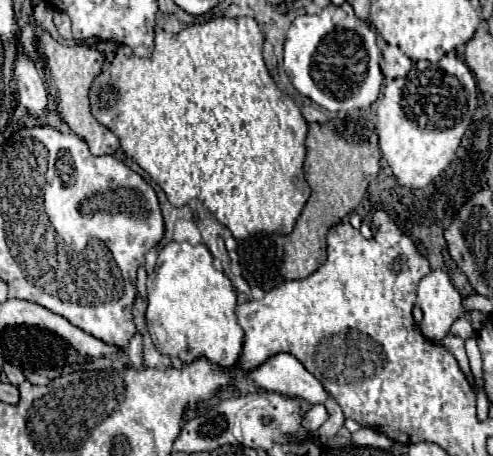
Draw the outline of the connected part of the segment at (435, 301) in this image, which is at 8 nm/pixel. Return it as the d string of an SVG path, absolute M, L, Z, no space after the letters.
M433 270L417 286L417 306L423 310L421 332L439 342L451 324L461 316L461 296L451 284L447 272Z

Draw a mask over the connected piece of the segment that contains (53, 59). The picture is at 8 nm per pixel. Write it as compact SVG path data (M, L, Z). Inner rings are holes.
M43 32L37 38L37 46L41 56L45 58L45 82L49 86L51 96L57 102L57 110L63 122L69 124L71 132L75 132L79 138L83 138L91 150L93 156L103 156L103 154L115 154L115 150L119 148L119 140L117 136L107 130L105 126L101 126L93 116L91 116L91 108L89 108L89 88L93 78L101 72L103 66L103 56L99 50L87 46L87 44L77 44L77 46L63 46L57 40L53 40L47 32Z

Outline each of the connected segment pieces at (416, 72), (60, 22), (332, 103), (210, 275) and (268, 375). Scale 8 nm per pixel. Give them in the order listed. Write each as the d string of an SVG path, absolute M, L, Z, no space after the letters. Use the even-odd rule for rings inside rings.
M451 52L451 54L445 54L437 64L429 64L427 60L421 60L421 62L417 62L417 64L411 68L411 72L409 72L405 78L397 78L397 80L389 82L389 84L383 88L383 98L381 98L379 106L377 106L377 124L375 124L375 130L377 130L377 136L379 136L379 146L381 146L383 158L385 158L385 162L391 166L397 182L399 182L401 186L407 186L407 188L425 188L433 178L437 178L437 176L449 166L455 150L459 148L459 142L461 142L461 138L463 138L463 134L465 134L465 130L467 130L467 126L469 126L469 122L471 122L471 118L473 118L475 108L477 108L477 82L475 82L475 76L473 76L473 72L467 68L467 64L465 64L463 60L459 60L453 52Z
M55 12L53 22L55 22L59 36L63 36L65 40L71 40L71 20L69 20L69 16L65 12Z
M329 4L321 14L297 16L287 32L283 68L297 92L311 98L329 112L369 108L379 92L383 74L379 70L379 48L375 30L355 18L351 4Z
M169 242L165 248L159 250L157 268L147 280L147 328L153 338L153 344L159 354L169 358L179 358L183 362L193 362L197 358L207 358L211 364L231 372L239 364L241 348L243 348L243 328L237 324L237 294L231 286L231 280L215 270L213 256L205 244L191 246L189 242Z
M287 352L269 356L269 360L243 374L267 392L299 396L309 404L325 404L329 396L321 382L311 372L307 372L295 356Z

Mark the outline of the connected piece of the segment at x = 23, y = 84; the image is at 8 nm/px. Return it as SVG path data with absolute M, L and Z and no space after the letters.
M17 54L17 62L15 62L15 78L17 78L17 92L19 92L19 102L21 106L27 108L27 112L35 118L47 114L47 90L43 86L43 78L37 72L35 64L23 56Z

